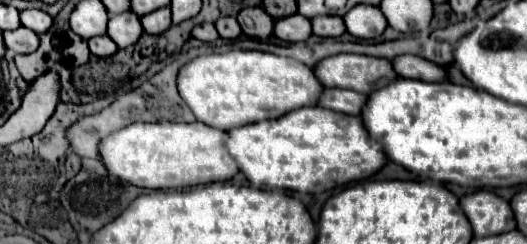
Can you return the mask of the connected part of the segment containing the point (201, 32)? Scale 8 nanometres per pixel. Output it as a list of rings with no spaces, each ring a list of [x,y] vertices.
[[[211,22],[197,24],[191,34],[193,34],[193,38],[199,38],[199,40],[203,40],[203,42],[213,42],[213,40],[219,38],[219,34],[217,34],[217,30],[215,30],[215,26],[213,26]]]

